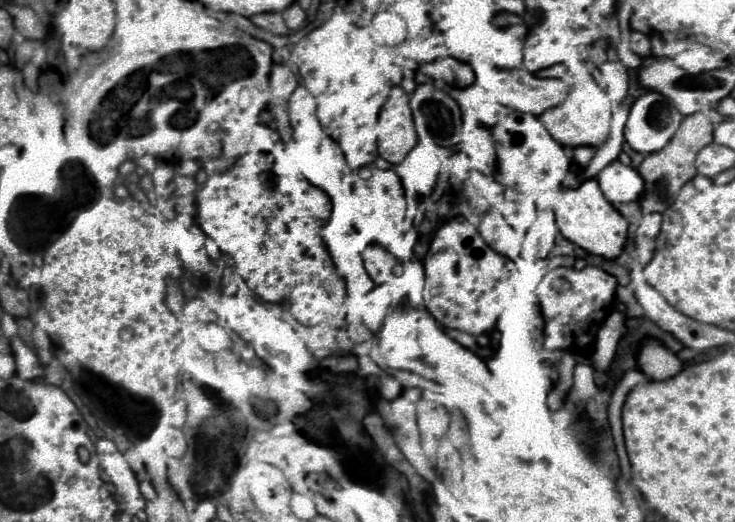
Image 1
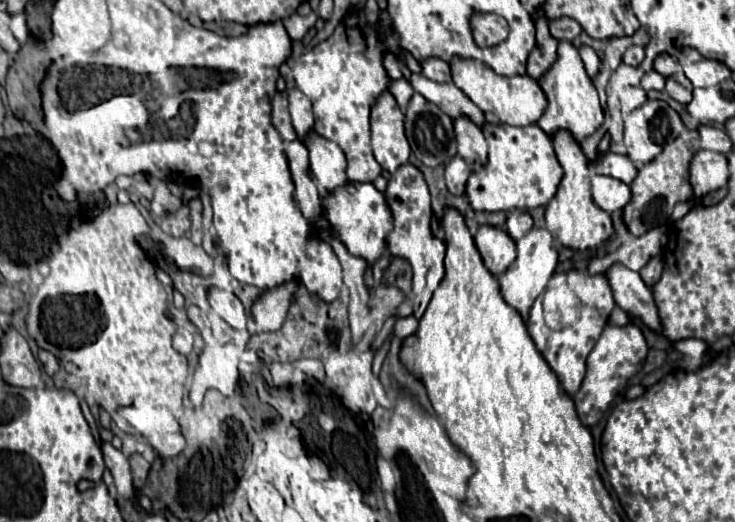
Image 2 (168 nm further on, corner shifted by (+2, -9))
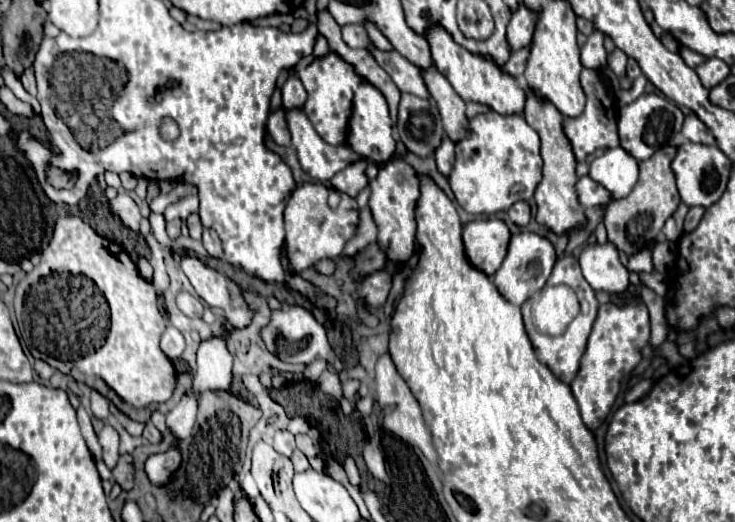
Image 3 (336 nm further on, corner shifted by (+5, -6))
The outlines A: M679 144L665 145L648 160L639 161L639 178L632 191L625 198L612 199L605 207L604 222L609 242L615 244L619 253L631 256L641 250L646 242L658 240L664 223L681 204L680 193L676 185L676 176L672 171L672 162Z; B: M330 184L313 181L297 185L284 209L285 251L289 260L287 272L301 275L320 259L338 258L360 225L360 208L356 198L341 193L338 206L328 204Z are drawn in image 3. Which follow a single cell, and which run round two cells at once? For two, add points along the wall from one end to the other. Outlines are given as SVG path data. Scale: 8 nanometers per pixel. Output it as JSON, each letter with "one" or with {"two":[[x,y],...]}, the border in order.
{"A":"one","B":"one"}

